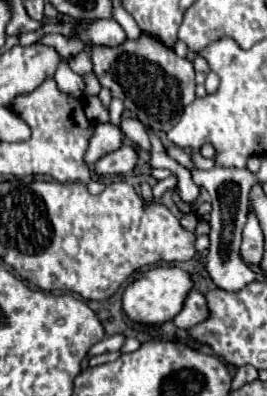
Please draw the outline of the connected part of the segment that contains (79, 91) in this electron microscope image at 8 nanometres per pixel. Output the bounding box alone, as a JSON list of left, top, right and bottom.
[54,59,84,97]

